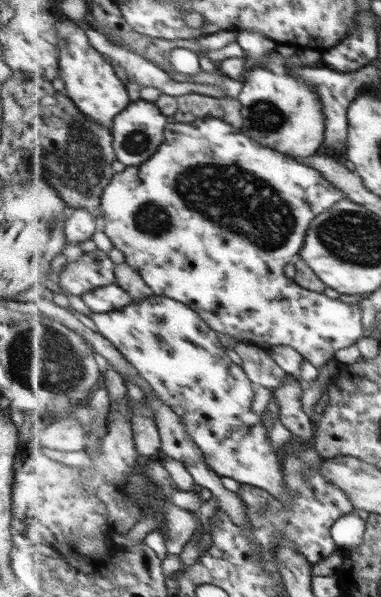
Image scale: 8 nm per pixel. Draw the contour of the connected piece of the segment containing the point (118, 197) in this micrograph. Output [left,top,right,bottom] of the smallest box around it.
[101,117,365,368]

